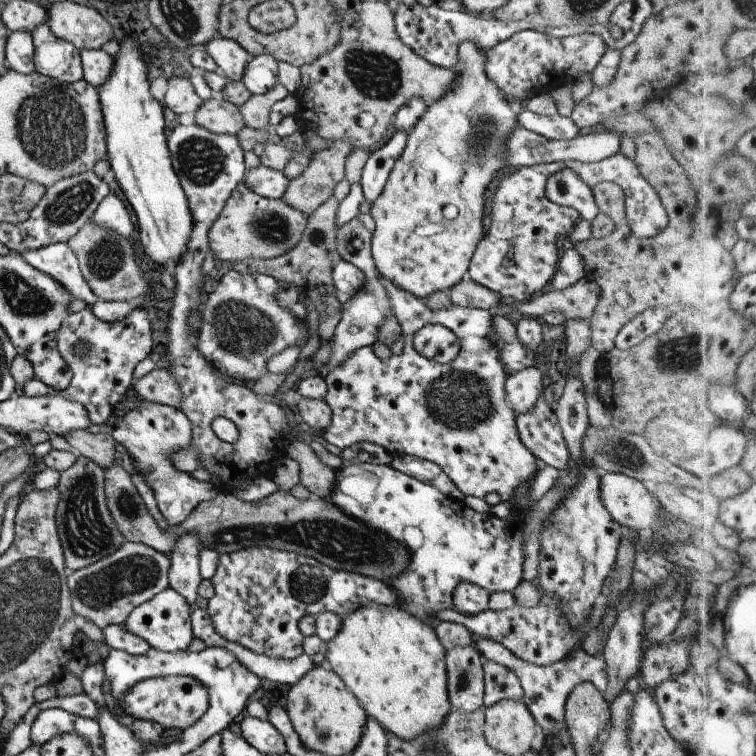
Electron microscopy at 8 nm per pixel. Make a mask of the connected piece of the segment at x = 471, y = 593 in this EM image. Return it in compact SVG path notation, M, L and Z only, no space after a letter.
M462 582L456 586L450 605L460 614L478 615L489 609L489 593L476 584Z

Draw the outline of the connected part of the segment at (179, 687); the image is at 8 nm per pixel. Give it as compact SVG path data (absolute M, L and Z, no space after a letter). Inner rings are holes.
M164 676L148 678L132 686L132 690L124 696L124 708L126 708L125 721L135 719L150 720L164 726L169 734L178 734L193 726L209 706L209 696L206 686L190 676Z

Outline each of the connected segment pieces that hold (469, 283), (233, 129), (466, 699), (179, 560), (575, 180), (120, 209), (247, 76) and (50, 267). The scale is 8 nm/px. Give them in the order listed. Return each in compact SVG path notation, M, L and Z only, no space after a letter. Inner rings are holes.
M467 277L450 289L448 294L453 305L488 311L490 308L498 306L502 299L497 293L476 284L474 280Z
M209 99L195 112L196 125L213 134L237 135L245 122L240 110L228 100Z
M473 645L445 650L448 700L452 709L476 712L483 706L484 657Z
M182 534L172 554L169 554L170 569L167 578L169 587L177 591L188 602L190 614L194 612L198 598L200 576L200 538L196 534Z
M562 168L546 182L546 196L560 205L574 208L581 219L594 220L599 214L593 192L570 168Z
M109 194L100 202L91 221L98 224L100 228L114 230L116 234L120 234L124 238L130 238L128 234L134 232L132 218L130 218L126 206L122 204L122 200L116 194Z
M269 55L252 57L241 82L252 95L267 94L278 83L278 61Z
M67 243L50 244L28 252L24 250L20 252L20 256L32 268L60 282L72 298L86 302L87 306L96 302L97 297L84 280L79 262Z

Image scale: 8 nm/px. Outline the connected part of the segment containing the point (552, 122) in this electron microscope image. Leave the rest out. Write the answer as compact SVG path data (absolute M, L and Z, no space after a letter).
M526 108L518 110L518 126L550 140L571 140L580 132L580 128L572 122L571 118L558 113L540 116L529 112Z

